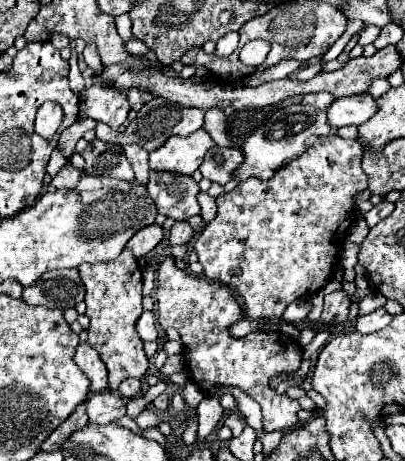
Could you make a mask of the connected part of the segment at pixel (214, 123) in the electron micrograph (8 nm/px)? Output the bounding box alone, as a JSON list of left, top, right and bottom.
[204,109,240,149]

